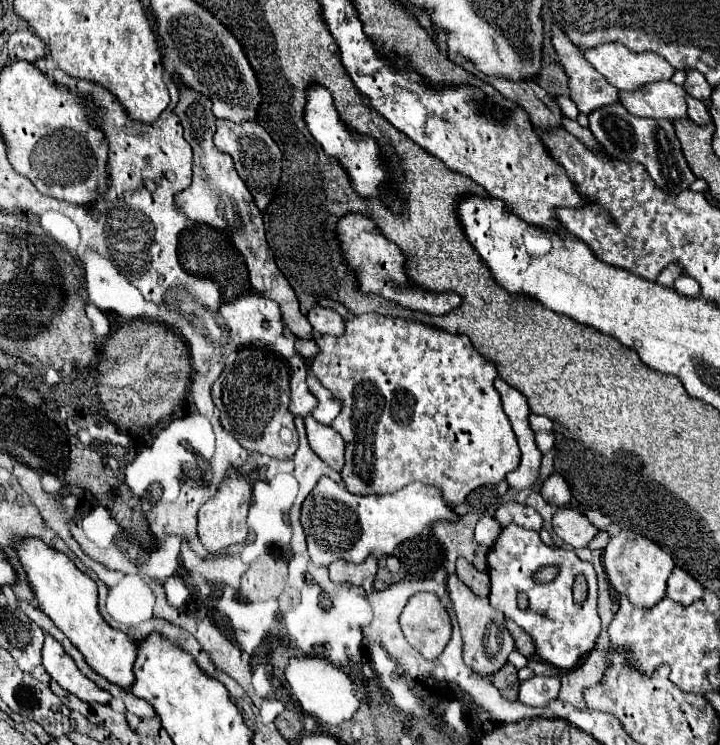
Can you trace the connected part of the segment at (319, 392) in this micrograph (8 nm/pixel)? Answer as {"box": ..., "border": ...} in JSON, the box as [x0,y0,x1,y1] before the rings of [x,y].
{"box":[307,371,341,425],"border":[[[311,371],[307,373],[307,385],[309,385],[309,391],[311,391],[311,393],[317,397],[317,401],[319,401],[319,405],[311,411],[311,415],[313,415],[317,421],[329,425],[329,423],[339,415],[341,403],[329,393],[329,389],[325,389],[325,387],[321,385],[321,381],[317,381],[317,377],[313,377]]]}

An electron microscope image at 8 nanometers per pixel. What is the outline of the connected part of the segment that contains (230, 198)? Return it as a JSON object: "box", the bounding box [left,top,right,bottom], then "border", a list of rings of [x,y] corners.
{"box":[175,85,313,337],"border":[[[179,85],[179,91],[181,91],[181,99],[175,107],[175,113],[181,119],[181,125],[185,129],[185,139],[189,141],[189,145],[193,149],[193,183],[183,193],[177,195],[177,203],[181,205],[181,209],[193,223],[205,223],[205,225],[213,225],[217,229],[229,231],[233,245],[239,249],[239,253],[245,259],[251,287],[259,295],[279,303],[281,321],[285,323],[285,327],[289,327],[293,331],[293,335],[313,337],[313,329],[311,329],[307,317],[301,315],[299,301],[297,301],[293,289],[289,287],[287,279],[281,275],[281,271],[277,269],[277,265],[269,253],[269,247],[265,241],[263,217],[261,217],[249,189],[237,175],[235,167],[233,167],[233,159],[229,155],[221,153],[213,145],[215,117],[211,113],[209,99],[205,99],[203,95],[199,95],[183,85]]]}

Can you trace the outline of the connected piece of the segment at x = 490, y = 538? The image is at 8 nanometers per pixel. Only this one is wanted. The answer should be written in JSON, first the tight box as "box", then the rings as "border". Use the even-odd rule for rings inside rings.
{"box":[474,515,500,548],"border":[[[485,515],[476,524],[474,537],[478,544],[490,548],[495,543],[500,531],[499,523],[491,515]]]}

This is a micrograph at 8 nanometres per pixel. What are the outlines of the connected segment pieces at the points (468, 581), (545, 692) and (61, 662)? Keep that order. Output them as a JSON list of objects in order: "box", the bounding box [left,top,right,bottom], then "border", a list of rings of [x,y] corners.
[{"box":[457,559,489,597],"border":[[[465,559],[457,561],[457,577],[479,597],[485,597],[489,593],[489,575],[485,571],[477,571],[471,563]]]},{"box":[519,677,559,707],"border":[[[533,677],[521,683],[519,701],[533,707],[545,707],[549,701],[555,701],[559,695],[557,677]]]},{"box":[43,635,113,705],"border":[[[49,635],[45,637],[43,645],[43,667],[65,691],[77,695],[81,701],[107,705],[113,699],[109,691],[103,691],[97,685],[93,685],[93,681],[89,681],[77,669],[77,665],[73,665],[73,659],[65,653],[65,649]]]}]

